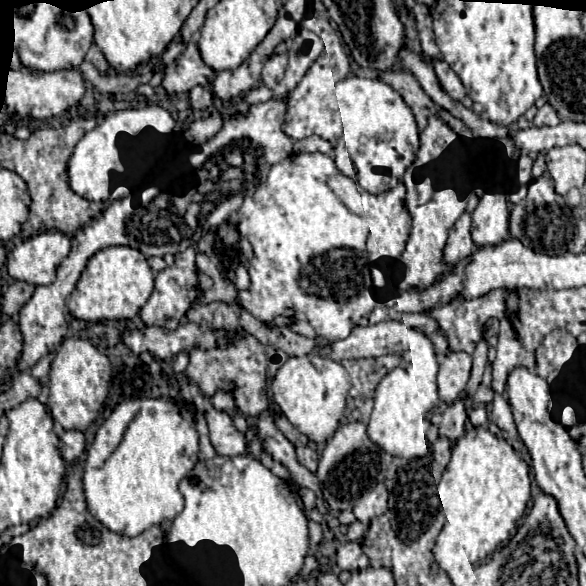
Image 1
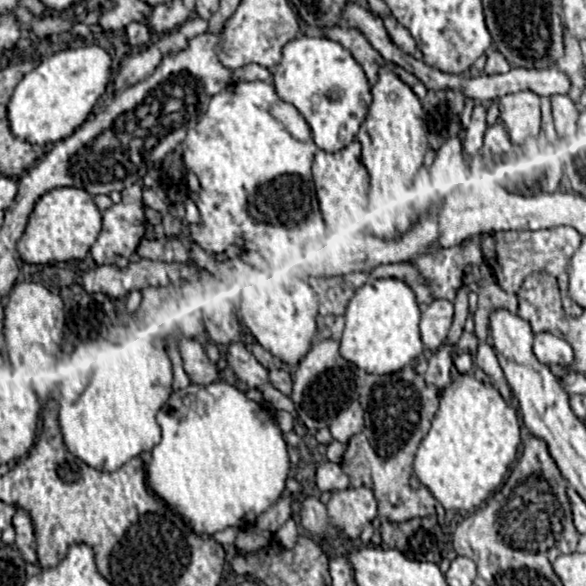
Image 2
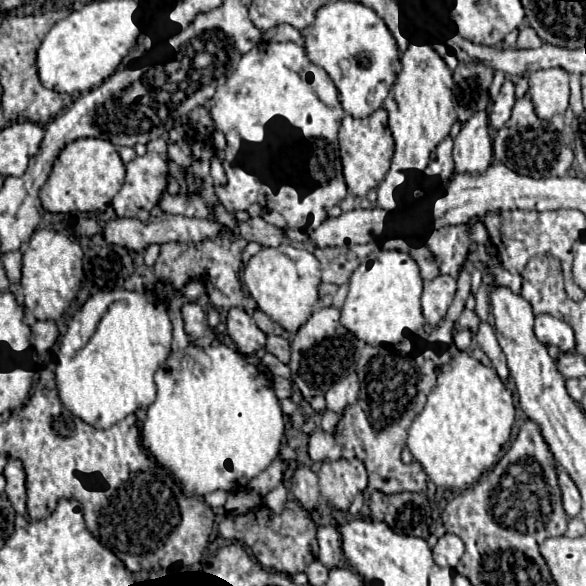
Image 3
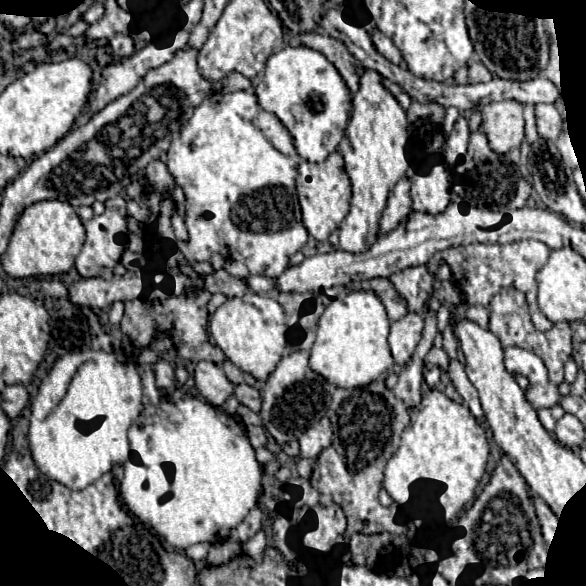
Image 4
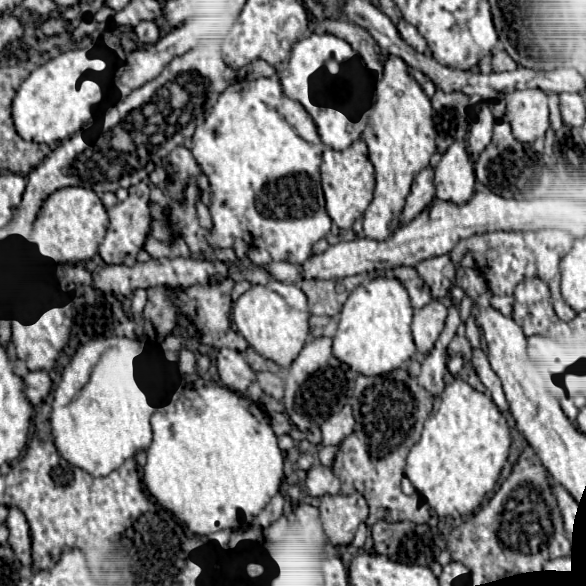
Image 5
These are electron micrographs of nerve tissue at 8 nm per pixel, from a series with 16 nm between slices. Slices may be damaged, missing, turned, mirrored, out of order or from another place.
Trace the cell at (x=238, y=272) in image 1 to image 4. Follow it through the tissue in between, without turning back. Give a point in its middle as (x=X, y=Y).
(x=179, y=227)

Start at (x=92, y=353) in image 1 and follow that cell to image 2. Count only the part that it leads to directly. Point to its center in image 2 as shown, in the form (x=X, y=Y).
(x=34, y=326)

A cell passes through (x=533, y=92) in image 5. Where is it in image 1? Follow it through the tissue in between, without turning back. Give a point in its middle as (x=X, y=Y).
(x=569, y=165)

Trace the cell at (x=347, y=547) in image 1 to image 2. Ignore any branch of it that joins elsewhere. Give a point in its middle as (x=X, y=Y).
(x=330, y=475)

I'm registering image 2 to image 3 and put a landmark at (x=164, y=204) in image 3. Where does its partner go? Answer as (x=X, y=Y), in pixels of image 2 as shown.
(x=142, y=250)

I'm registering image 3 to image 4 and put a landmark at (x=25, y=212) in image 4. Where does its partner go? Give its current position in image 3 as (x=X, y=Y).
(x=66, y=149)

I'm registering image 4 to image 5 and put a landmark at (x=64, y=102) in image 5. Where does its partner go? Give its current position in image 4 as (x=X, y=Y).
(x=40, y=116)

